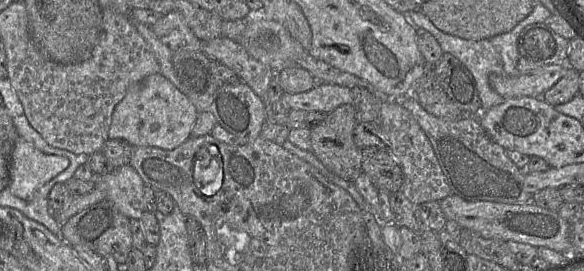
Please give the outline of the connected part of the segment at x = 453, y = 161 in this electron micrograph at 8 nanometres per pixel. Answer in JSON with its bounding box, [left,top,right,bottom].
[400,96,533,204]

